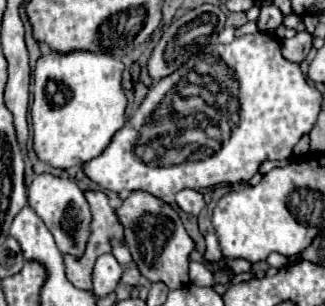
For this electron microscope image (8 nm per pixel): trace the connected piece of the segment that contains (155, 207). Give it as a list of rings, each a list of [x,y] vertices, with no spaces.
[[[133,190],[127,198],[123,198],[121,206],[115,208],[115,214],[125,230],[125,246],[129,248],[141,276],[145,276],[151,284],[163,282],[169,290],[175,290],[189,284],[189,254],[193,252],[195,242],[185,232],[177,210],[169,206],[167,218],[165,208],[167,204],[161,198],[149,192]]]

